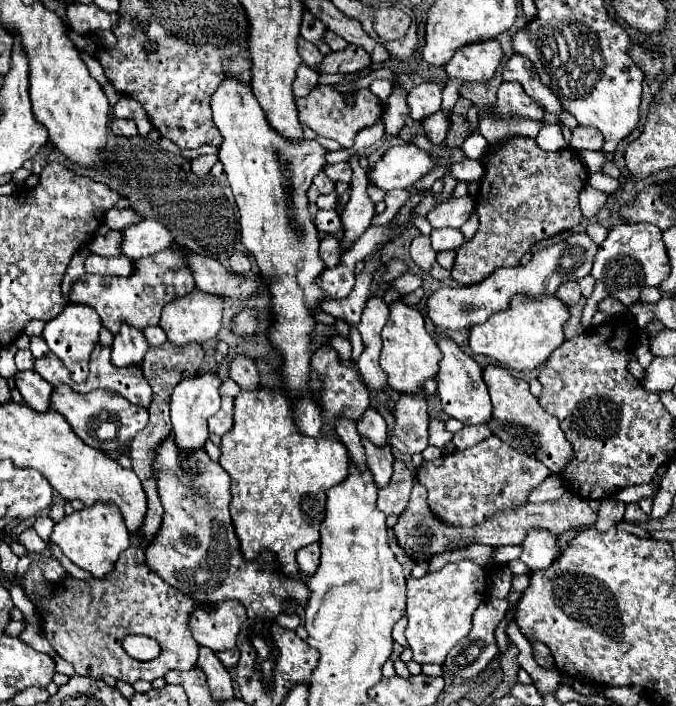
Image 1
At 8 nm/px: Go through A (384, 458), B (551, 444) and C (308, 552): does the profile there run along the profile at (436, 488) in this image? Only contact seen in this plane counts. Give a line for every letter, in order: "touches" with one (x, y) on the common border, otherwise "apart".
A: apart
B: touches (521, 451)
C: apart

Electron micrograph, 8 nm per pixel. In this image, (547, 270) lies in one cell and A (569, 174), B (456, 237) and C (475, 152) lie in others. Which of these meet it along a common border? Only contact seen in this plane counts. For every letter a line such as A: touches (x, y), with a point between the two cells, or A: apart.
A: touches (489, 275)
B: apart
C: apart

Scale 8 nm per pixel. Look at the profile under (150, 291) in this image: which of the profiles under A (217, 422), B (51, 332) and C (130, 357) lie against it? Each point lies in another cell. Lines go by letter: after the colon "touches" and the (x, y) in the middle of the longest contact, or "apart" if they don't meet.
A: apart
B: touches (89, 308)
C: touches (128, 326)

